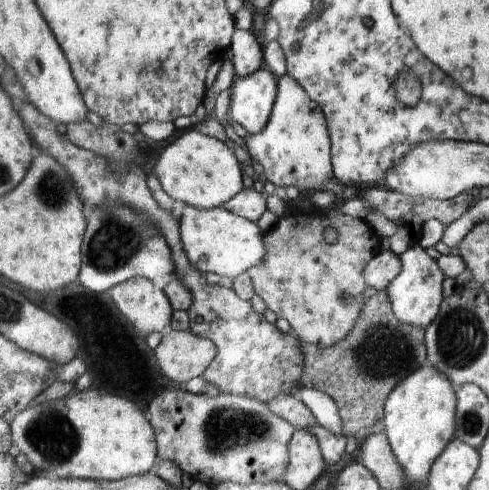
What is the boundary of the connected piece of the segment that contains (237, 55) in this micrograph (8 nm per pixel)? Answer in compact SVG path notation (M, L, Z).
M252 30L234 31L229 50L233 54L231 65L236 79L246 78L261 68L264 61L263 49Z

